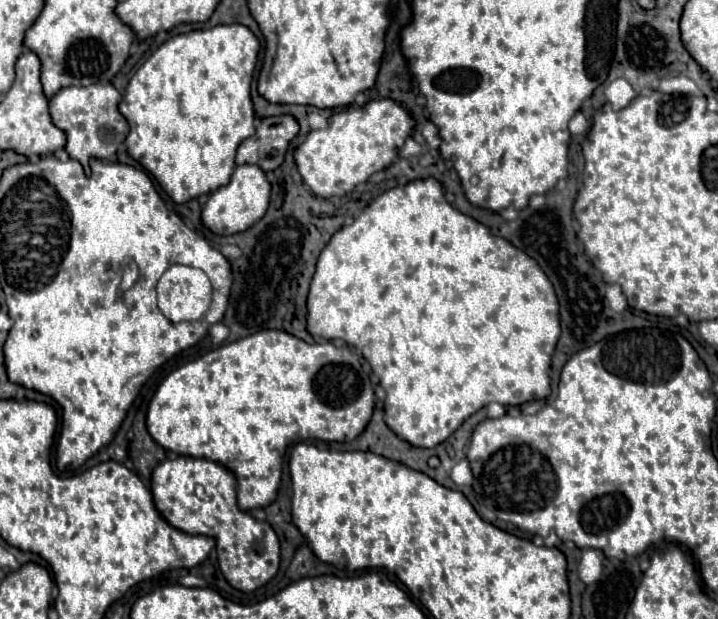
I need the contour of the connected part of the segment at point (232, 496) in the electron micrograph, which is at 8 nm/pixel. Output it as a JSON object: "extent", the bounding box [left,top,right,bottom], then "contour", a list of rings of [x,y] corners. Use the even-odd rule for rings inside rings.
{"extent":[151,456,279,592],"contour":[[[177,456],[163,460],[151,476],[153,500],[163,518],[187,532],[205,534],[217,540],[217,560],[227,582],[243,592],[253,592],[267,584],[279,570],[279,538],[269,522],[255,520],[249,512],[237,506],[237,478],[219,462],[207,458]],[[201,484],[207,490],[209,500],[195,496],[195,486]]]}

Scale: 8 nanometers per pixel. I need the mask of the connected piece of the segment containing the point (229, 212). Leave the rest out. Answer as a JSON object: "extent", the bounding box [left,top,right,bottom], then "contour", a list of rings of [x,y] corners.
{"extent":[201,164,271,234],"contour":[[[241,164],[235,168],[229,184],[211,192],[207,204],[203,206],[203,216],[201,216],[203,224],[215,234],[243,232],[247,230],[247,226],[253,226],[259,218],[263,218],[269,206],[269,194],[271,194],[271,184],[265,172],[255,164]]]}

